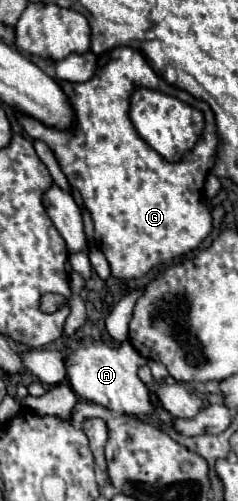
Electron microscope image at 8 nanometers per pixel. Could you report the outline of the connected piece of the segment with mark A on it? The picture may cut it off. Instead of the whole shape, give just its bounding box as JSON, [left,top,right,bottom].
[65,338,153,418]

